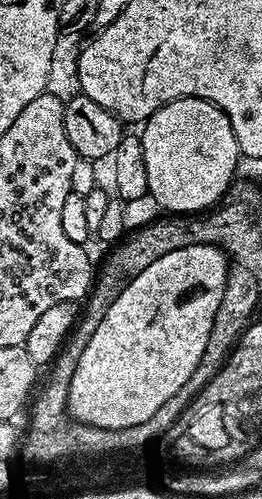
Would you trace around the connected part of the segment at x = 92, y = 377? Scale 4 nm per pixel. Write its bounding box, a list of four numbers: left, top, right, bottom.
[68,244,230,429]

